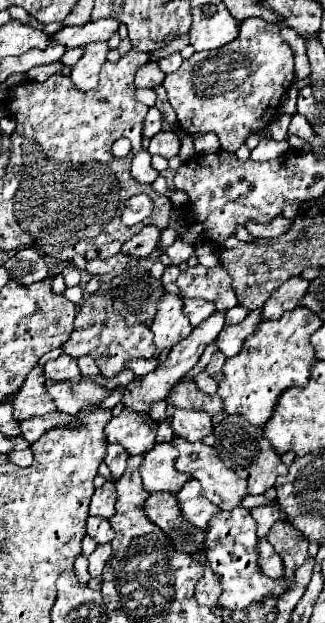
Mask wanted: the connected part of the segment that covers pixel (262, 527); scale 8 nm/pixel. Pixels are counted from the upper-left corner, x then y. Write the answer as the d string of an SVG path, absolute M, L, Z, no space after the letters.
M269 503L269 505L261 505L261 507L253 507L251 517L257 521L257 537L265 537L269 527L281 519L281 511L277 505Z

